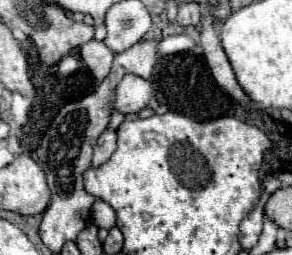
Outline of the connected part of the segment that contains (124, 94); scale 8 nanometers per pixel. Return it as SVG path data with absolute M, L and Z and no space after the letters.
M125 75L117 87L113 111L119 111L123 115L139 113L141 109L147 107L151 95L153 95L153 89L149 81L139 79L137 75Z

